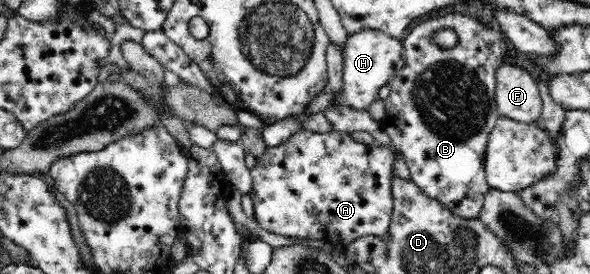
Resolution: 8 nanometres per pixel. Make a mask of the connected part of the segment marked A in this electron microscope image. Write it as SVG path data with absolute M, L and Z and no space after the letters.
M303 130L294 133L294 135L292 135L290 139L284 141L284 143L280 143L274 147L268 146L268 149L264 151L264 155L256 157L256 163L257 164L250 169L253 183L252 189L248 194L254 202L254 218L265 231L282 235L283 237L292 237L293 239L304 240L308 237L311 239L320 239L334 246L341 245L343 247L350 242L354 242L366 236L375 236L376 238L382 238L382 240L389 239L388 229L390 229L392 213L394 211L392 181L396 176L396 169L394 168L396 152L394 152L390 146L378 145L377 143L364 144L356 142L349 133L342 133L336 130L327 133Z

